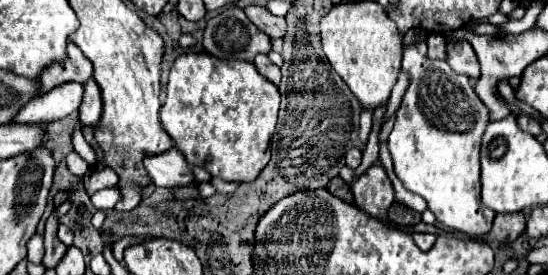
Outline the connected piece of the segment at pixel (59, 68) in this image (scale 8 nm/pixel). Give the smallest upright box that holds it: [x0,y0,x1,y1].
[38,43,92,95]

